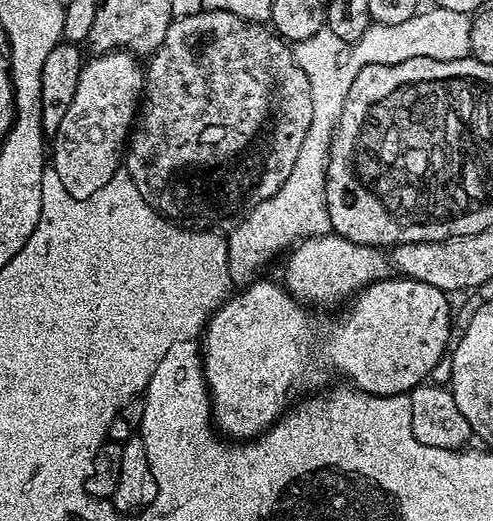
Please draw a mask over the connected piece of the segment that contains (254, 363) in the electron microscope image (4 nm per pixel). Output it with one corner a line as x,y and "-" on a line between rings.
387,276
381,282
373,282
365,290
359,290
349,303
351,306
335,318
309,314
310,310
294,298
285,285
277,284
255,280
239,289
242,290
239,294
238,291
231,293
211,314
200,338
202,371
210,389
212,418
227,439
258,437
286,413
301,390
317,391
327,385
325,382
333,374
343,374
353,389
366,394
386,398
389,394
407,393
429,379
426,377
437,368
442,353
444,358
451,345
450,302
446,299
449,297
447,291
432,288
432,284
414,278

